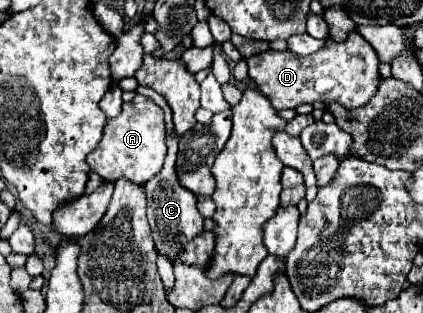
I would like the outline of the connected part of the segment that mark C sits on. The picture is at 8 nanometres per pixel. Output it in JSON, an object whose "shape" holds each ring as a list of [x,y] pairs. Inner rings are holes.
{"shape":[[[176,131],[166,137],[166,145],[168,145],[166,163],[164,163],[162,171],[158,175],[154,175],[154,179],[146,181],[146,185],[144,185],[146,199],[148,199],[146,209],[148,209],[148,223],[152,227],[152,239],[156,243],[156,249],[160,253],[164,253],[170,261],[174,261],[178,257],[182,243],[186,243],[188,239],[192,239],[194,235],[200,235],[204,231],[204,225],[202,225],[204,217],[196,209],[196,195],[192,191],[186,191],[186,187],[182,187],[178,183],[178,175],[176,175],[178,139],[180,139],[180,135]]]}

